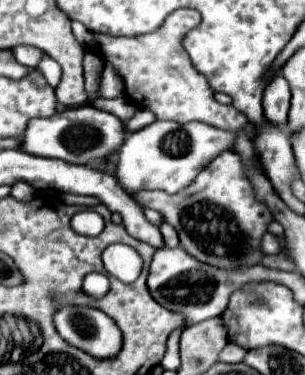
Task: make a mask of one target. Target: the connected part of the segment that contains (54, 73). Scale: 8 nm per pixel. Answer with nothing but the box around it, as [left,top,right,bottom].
[38,56,62,88]

